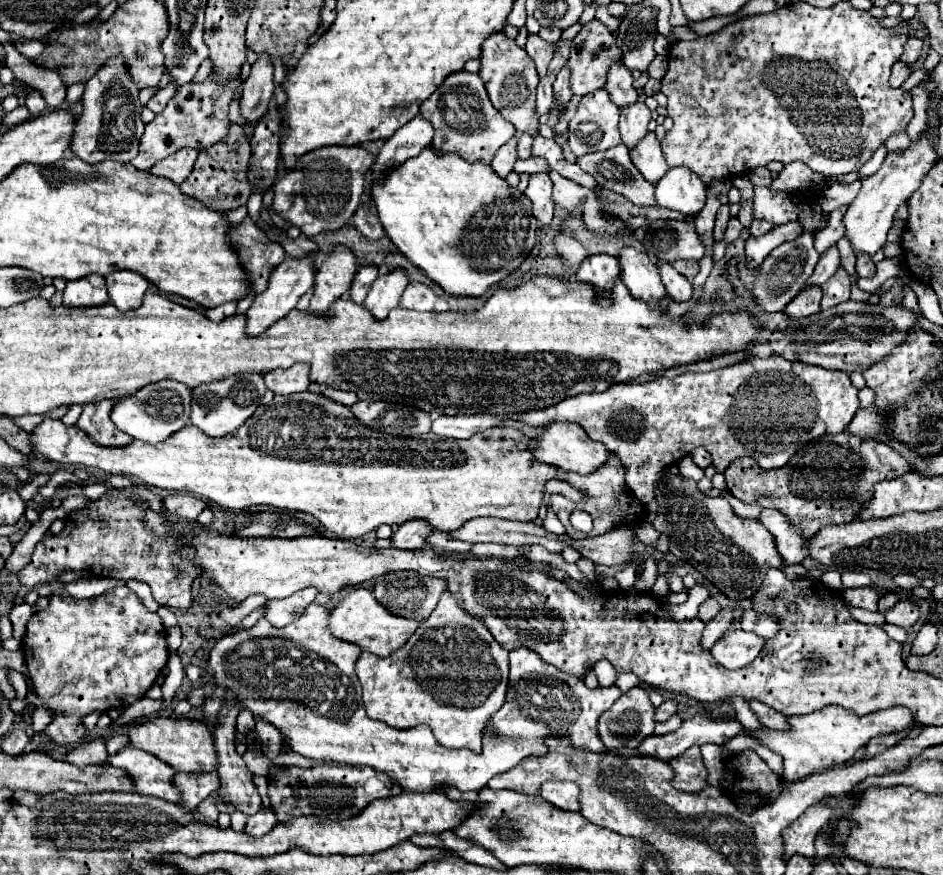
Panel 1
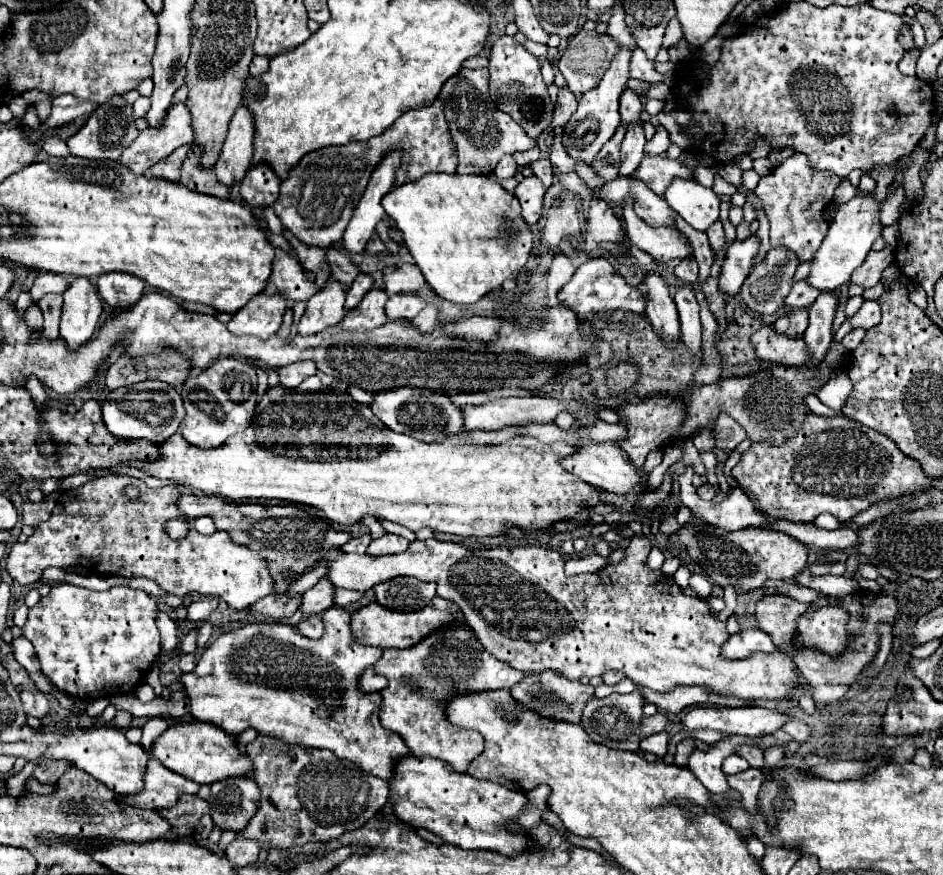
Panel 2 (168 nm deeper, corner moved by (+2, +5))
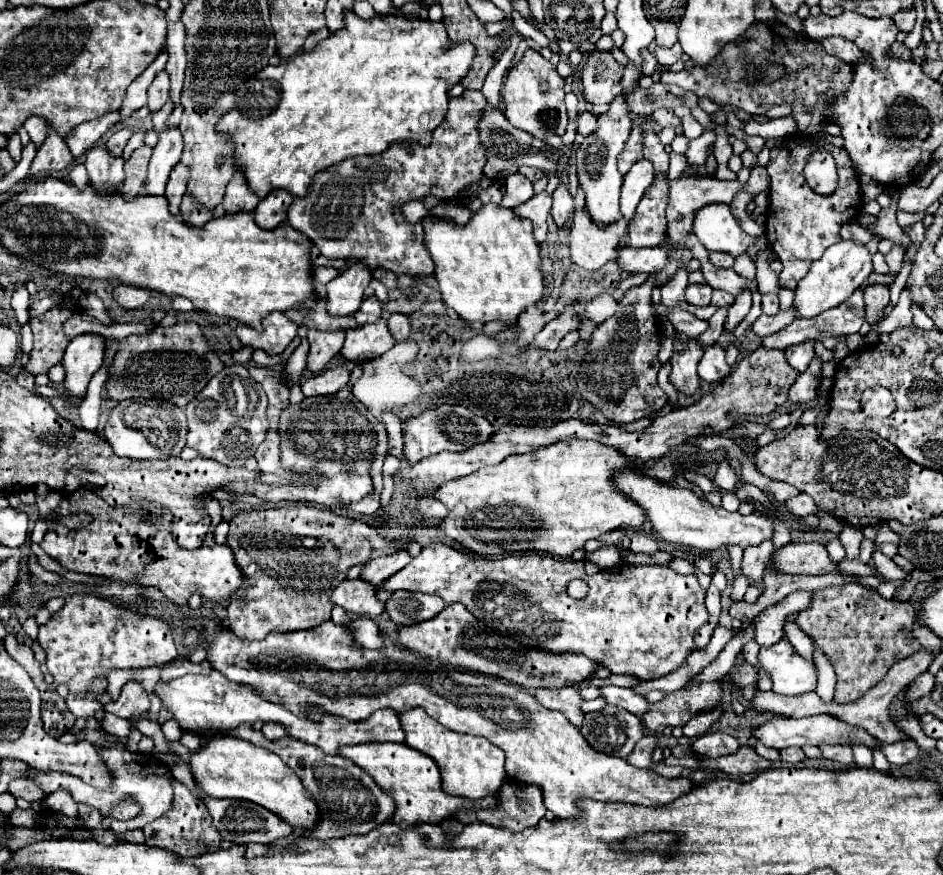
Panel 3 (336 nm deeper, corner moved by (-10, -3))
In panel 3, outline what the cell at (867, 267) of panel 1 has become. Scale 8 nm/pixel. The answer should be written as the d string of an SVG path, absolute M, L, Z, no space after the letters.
M870 285L864 289L864 301L866 301L866 321L878 323L884 315L886 305L890 303L890 291L886 285Z

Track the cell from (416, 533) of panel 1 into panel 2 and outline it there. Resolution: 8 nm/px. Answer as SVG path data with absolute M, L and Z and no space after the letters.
M386 533L384 537L380 539L374 539L368 547L368 553L370 555L392 555L392 553L402 553L406 551L410 545L408 539L400 537L400 535L392 535L392 533Z

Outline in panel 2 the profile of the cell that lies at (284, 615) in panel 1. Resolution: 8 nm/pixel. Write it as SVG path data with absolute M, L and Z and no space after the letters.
M320 579L312 589L308 589L302 595L302 605L300 605L300 611L304 613L304 617L312 617L332 607L334 605L332 591L334 591L334 585L328 579Z

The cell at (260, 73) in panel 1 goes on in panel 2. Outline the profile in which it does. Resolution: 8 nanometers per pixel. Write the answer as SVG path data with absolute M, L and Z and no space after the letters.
M242 103L230 121L222 153L214 165L220 183L234 185L242 181L252 163L254 133L254 115Z

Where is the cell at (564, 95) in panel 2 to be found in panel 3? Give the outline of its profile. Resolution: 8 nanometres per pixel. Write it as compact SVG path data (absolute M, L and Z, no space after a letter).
M582 113L580 117L578 117L578 121L576 121L576 131L580 133L580 135L590 135L590 133L594 133L594 129L596 129L598 125L596 125L596 117L592 115L592 113Z

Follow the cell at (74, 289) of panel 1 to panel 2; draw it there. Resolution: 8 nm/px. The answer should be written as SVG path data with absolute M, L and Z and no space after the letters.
M76 277L62 293L64 307L60 319L60 335L70 349L78 349L88 341L102 315L102 299L96 285L88 277Z

